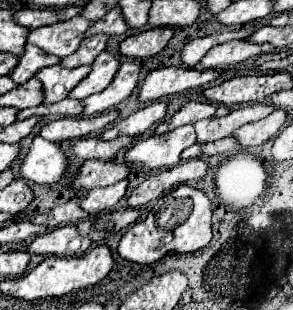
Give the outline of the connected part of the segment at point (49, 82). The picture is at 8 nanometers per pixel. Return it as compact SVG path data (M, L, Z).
M60 65L40 69L36 79L44 83L44 103L58 103L66 99L72 87L76 87L90 73L90 69L90 65L82 65L76 69L66 69Z

